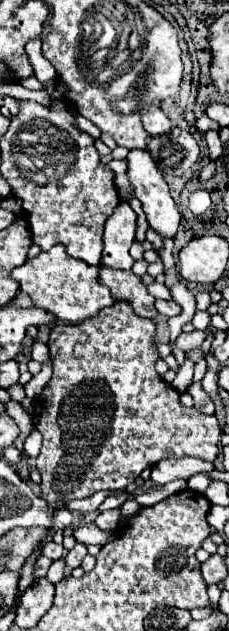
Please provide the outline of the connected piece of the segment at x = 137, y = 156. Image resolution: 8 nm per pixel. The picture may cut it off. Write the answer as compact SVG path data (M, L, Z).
M130 150L128 152L128 176L130 184L136 190L136 198L142 202L142 210L146 212L146 220L154 232L160 234L160 238L174 238L180 226L180 212L176 208L176 202L170 196L166 180L160 176L156 162L146 150Z

